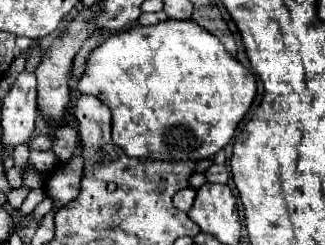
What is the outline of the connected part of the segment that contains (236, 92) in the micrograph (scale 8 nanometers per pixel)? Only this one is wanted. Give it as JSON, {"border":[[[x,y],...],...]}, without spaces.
{"border":[[[166,20],[162,24],[156,26],[136,26],[130,28],[126,32],[108,36],[98,48],[94,48],[86,60],[86,72],[82,76],[82,80],[78,82],[78,90],[80,92],[90,92],[98,98],[104,100],[104,104],[112,110],[112,138],[116,142],[116,146],[120,146],[128,156],[132,158],[158,158],[158,160],[204,160],[204,158],[212,158],[218,150],[222,150],[234,136],[240,120],[246,116],[246,112],[252,106],[252,100],[256,96],[256,80],[254,74],[244,68],[236,58],[232,58],[224,46],[220,44],[220,40],[216,36],[212,36],[210,32],[206,32],[204,28],[200,28],[198,24],[190,22],[190,20]]]}

